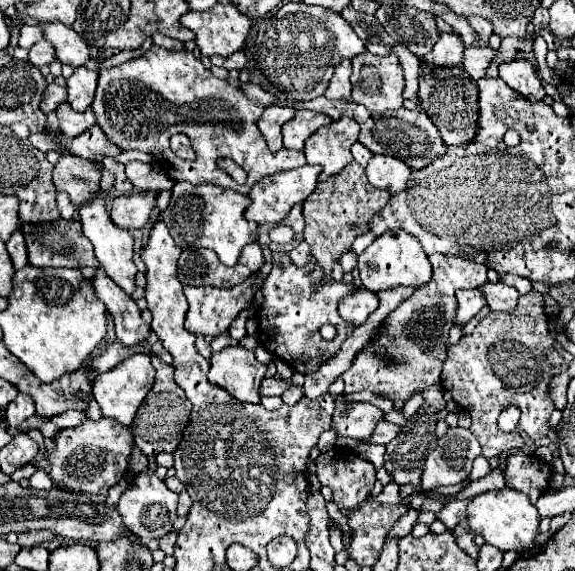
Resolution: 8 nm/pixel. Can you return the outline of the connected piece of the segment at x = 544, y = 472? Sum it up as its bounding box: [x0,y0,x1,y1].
[504,453,551,503]

